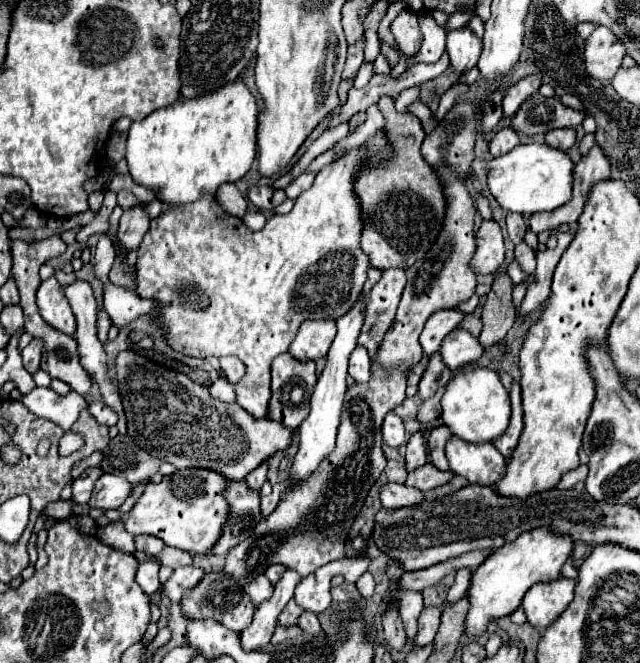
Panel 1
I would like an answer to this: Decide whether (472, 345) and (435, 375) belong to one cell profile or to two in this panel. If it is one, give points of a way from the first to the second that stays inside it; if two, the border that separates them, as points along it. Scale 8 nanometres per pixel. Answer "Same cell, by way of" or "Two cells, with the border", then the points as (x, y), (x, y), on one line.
Two cells, with the border (439, 352), (442, 355), (442, 358), (444, 359), (446, 366), (449, 368), (449, 371), (452, 371), (453, 373)

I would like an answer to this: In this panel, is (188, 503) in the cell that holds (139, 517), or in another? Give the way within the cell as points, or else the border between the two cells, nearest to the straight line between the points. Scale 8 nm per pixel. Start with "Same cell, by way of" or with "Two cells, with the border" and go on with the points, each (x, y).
Same cell, by way of (164, 506)

